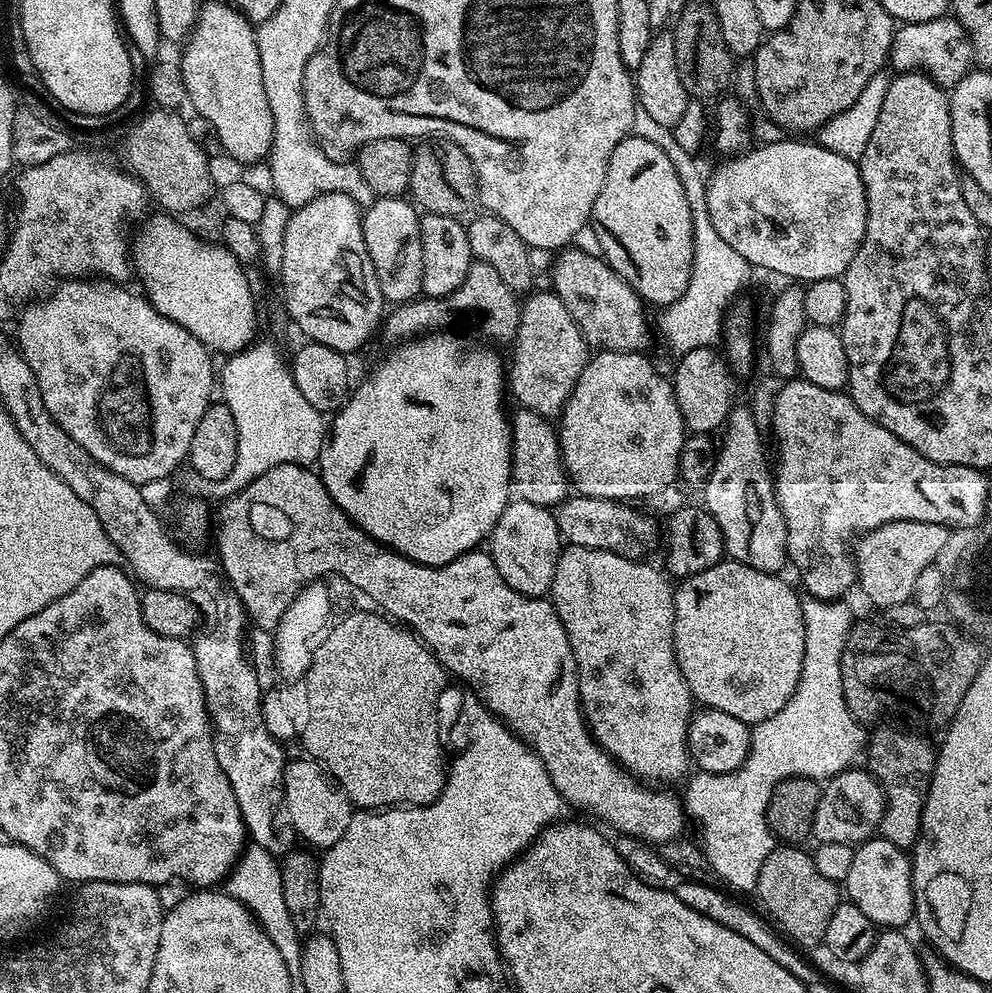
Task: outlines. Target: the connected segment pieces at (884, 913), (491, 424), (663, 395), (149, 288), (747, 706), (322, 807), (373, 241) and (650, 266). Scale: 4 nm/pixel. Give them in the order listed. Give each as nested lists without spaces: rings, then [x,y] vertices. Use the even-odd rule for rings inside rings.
[[[883,838],[864,841],[856,848],[850,874],[842,882],[847,899],[880,930],[904,930],[917,911],[909,853]],[[848,891],[848,892],[847,892]]]
[[[441,330],[431,334],[425,334],[419,338],[413,338],[411,340],[403,341],[391,349],[392,353],[361,382],[360,385],[351,389],[350,395],[344,402],[343,408],[339,412],[335,413],[330,420],[330,435],[327,437],[323,450],[320,451],[320,458],[318,461],[318,475],[320,480],[326,486],[326,490],[330,494],[330,498],[334,498],[334,502],[341,508],[349,518],[352,519],[352,523],[357,524],[359,528],[365,532],[370,538],[374,538],[378,543],[386,545],[388,548],[392,548],[398,554],[402,554],[406,558],[410,558],[414,562],[419,564],[425,564],[426,566],[442,566],[443,564],[450,563],[454,558],[458,558],[464,552],[473,551],[477,546],[483,545],[485,541],[492,535],[492,527],[498,522],[498,518],[502,518],[502,510],[506,510],[508,501],[510,499],[510,485],[512,483],[512,429],[510,427],[509,413],[504,413],[504,396],[506,400],[506,368],[500,360],[491,352],[493,349],[488,348],[468,348],[468,344],[460,336],[448,336],[447,331]]]
[[[596,352],[588,361],[588,365],[582,370],[570,398],[564,403],[564,410],[558,417],[558,435],[560,437],[560,459],[564,461],[564,471],[568,474],[571,487],[579,495],[593,496],[594,498],[606,498],[607,500],[623,500],[625,502],[639,502],[646,494],[654,494],[662,490],[662,486],[670,486],[677,483],[679,470],[679,455],[682,454],[682,446],[686,437],[683,416],[679,412],[678,402],[672,392],[672,381],[666,375],[663,376],[654,365],[648,361],[649,357],[643,352]]]
[[[168,214],[159,215],[160,216],[150,217],[149,220],[137,230],[136,236],[134,232],[134,235],[130,240],[130,259],[134,269],[134,276],[137,281],[140,279],[140,284],[144,287],[144,289],[142,289],[143,295],[152,303],[154,310],[158,310],[158,314],[162,314],[166,318],[178,322],[178,326],[182,326],[187,332],[194,334],[194,338],[198,338],[198,342],[202,342],[213,353],[219,354],[219,352],[224,352],[223,354],[231,354],[233,352],[240,352],[241,349],[248,347],[248,345],[253,343],[253,340],[257,337],[255,336],[256,300],[252,297],[252,284],[248,281],[247,274],[244,273],[244,270],[246,270],[245,265],[241,263],[230,250],[225,248],[222,243],[215,242],[215,244],[211,244],[210,241],[203,240],[200,236],[195,236],[186,225],[179,224],[179,222],[176,221],[179,219],[173,218]]]
[[[725,558],[710,570],[683,577],[675,585],[674,654],[697,705],[722,710],[722,714],[731,714],[751,726],[774,718],[790,702],[802,674],[806,624],[801,593],[796,593],[784,578]]]
[[[314,758],[292,759],[285,765],[283,776],[285,812],[290,814],[291,824],[297,835],[312,844],[313,849],[327,850],[341,840],[352,821],[354,811],[351,800],[332,779],[327,769]]]
[[[381,196],[363,209],[362,215],[362,238],[385,301],[395,306],[417,299],[422,292],[422,234],[417,209],[407,199]]]
[[[630,134],[614,146],[614,154],[610,154],[610,162],[606,166],[602,190],[598,190],[598,198],[594,202],[591,223],[590,232],[596,235],[600,243],[599,255],[639,294],[641,300],[649,305],[667,306],[682,298],[690,280],[694,256],[690,202],[686,202],[682,182],[678,182],[678,170],[674,170],[670,158],[666,158],[654,142],[646,142],[646,138]]]

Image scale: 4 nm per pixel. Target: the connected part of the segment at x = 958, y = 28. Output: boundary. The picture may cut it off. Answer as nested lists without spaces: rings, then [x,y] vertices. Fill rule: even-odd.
[[[951,14],[939,16],[930,22],[901,23],[892,37],[892,48],[888,52],[888,58],[893,73],[923,70],[933,82],[945,90],[955,88],[957,82],[974,68],[970,38],[956,17]]]

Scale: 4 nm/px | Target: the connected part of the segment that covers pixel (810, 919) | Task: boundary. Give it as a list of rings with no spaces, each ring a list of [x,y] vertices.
[[[800,846],[773,848],[766,862],[762,862],[762,870],[758,870],[754,892],[760,895],[765,910],[784,927],[783,935],[804,949],[824,944],[826,926],[830,926],[830,914],[834,914],[834,910],[842,903],[842,892],[837,881],[818,874],[818,866],[814,866],[811,855],[802,849]]]

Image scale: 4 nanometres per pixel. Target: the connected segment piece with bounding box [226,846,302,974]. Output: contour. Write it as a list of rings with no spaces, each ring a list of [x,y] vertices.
[[[255,846],[245,847],[240,859],[228,874],[226,892],[250,909],[264,933],[272,939],[274,946],[278,946],[289,972],[299,973],[302,944],[294,930],[290,910],[286,910],[286,898],[282,898],[282,878],[277,857]]]

